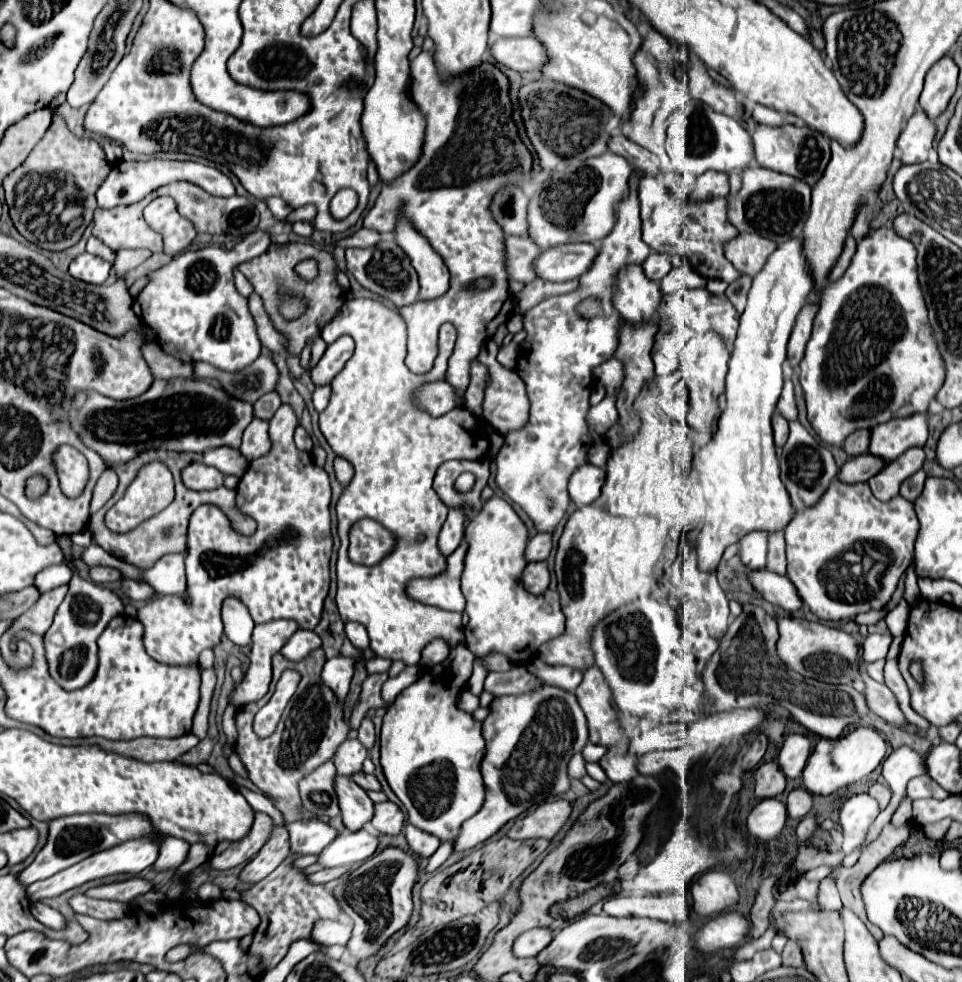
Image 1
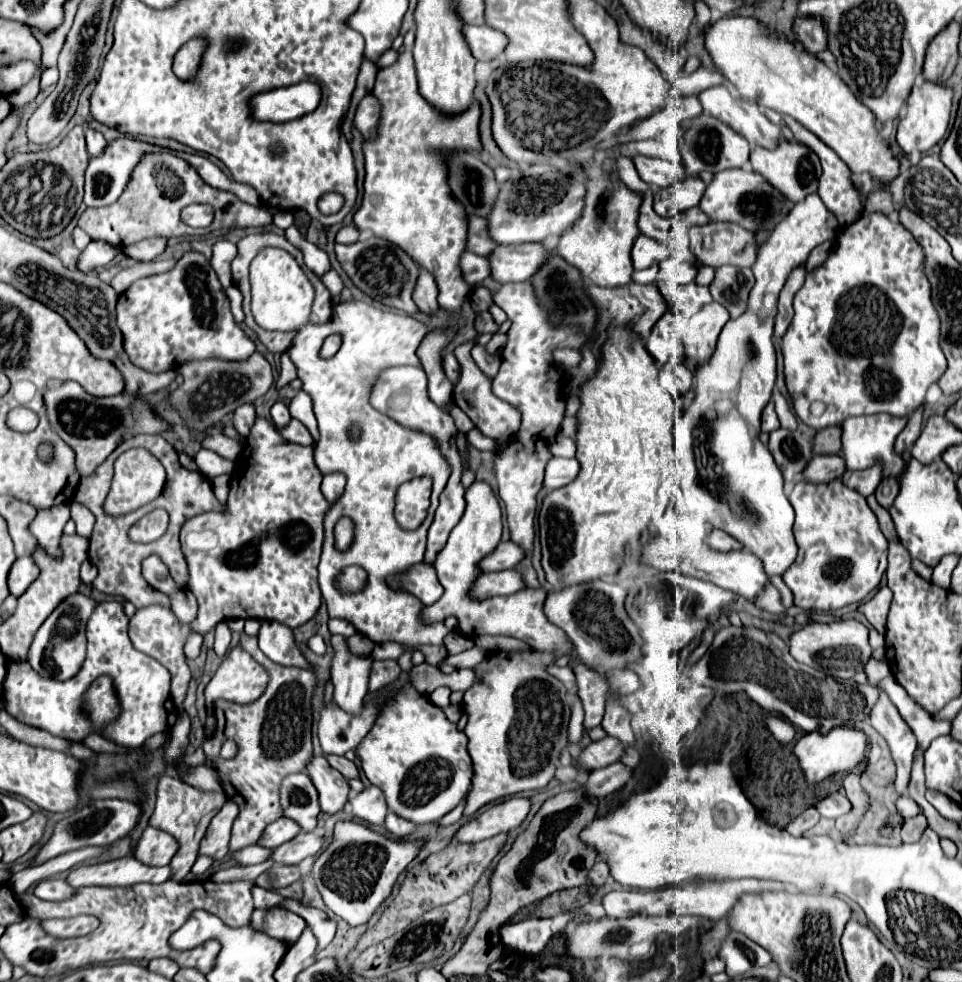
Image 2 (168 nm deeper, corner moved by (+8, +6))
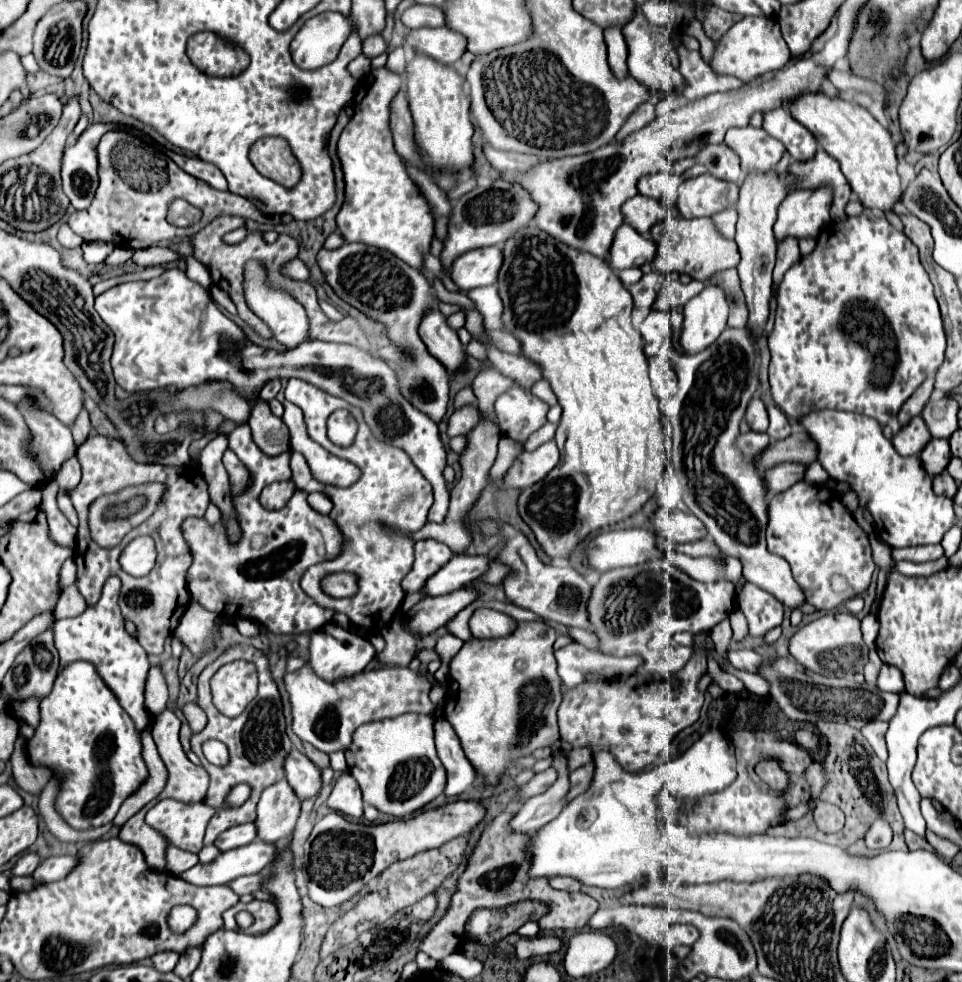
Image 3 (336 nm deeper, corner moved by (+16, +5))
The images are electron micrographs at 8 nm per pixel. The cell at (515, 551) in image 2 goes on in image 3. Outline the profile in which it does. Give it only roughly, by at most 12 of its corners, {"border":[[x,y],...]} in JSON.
{"border":[[452,556],[420,588],[422,596],[460,590],[488,568],[486,556]]}

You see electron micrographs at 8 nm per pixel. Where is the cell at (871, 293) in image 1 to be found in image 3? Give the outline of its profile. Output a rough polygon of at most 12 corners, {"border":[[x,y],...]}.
{"border":[[832,222],[778,286],[790,418],[878,420],[944,362],[918,248]]}

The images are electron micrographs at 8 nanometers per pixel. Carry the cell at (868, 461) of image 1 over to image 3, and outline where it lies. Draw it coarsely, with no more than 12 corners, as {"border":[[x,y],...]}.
{"border":[[780,464],[766,470],[768,494],[800,482],[806,466]]}

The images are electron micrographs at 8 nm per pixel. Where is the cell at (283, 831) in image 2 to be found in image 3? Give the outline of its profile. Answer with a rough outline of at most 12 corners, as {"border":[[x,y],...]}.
{"border":[[254,824],[224,830],[214,846],[224,852],[256,838]]}

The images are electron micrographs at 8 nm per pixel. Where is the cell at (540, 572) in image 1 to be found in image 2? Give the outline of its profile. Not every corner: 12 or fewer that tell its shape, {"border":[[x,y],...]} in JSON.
{"border":[[516,569],[480,575],[472,595],[512,595],[526,587]]}

